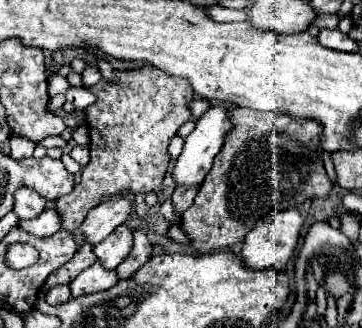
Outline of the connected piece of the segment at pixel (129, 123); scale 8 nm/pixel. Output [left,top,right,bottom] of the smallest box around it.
[57,66,193,232]

